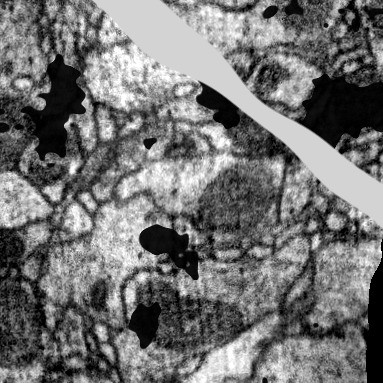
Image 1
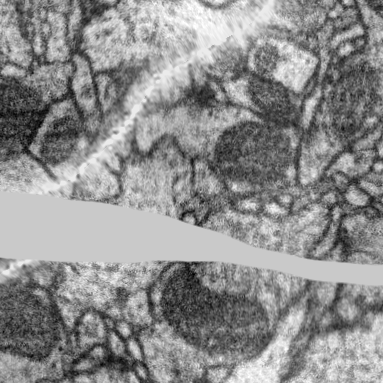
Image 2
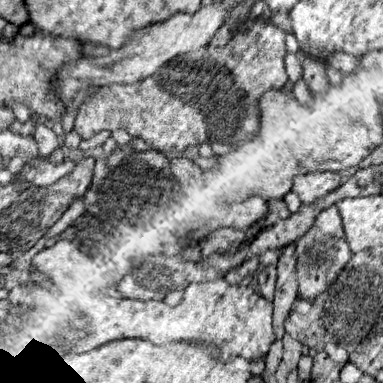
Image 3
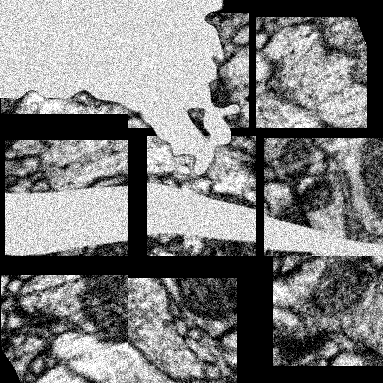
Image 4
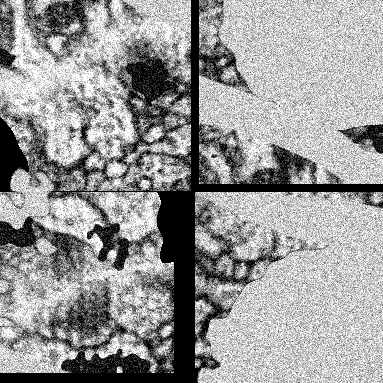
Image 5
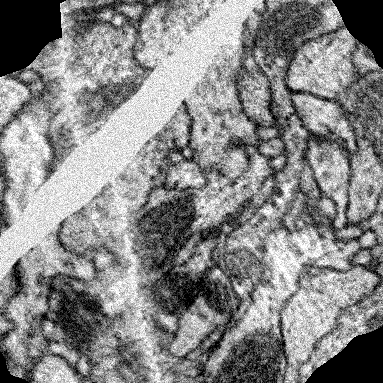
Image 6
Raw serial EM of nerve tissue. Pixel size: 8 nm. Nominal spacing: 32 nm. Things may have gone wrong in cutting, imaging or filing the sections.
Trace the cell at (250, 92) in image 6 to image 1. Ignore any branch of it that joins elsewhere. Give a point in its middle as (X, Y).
(77, 219)

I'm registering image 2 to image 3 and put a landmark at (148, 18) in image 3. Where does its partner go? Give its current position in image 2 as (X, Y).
(298, 380)

